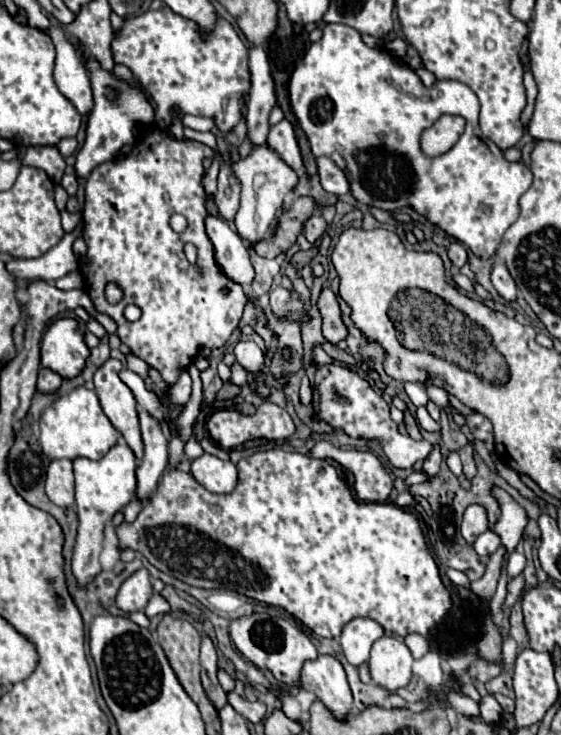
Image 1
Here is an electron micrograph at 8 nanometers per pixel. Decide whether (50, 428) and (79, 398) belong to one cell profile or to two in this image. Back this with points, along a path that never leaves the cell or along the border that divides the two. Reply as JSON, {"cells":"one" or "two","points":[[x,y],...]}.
{"cells":"one","points":[[64,415]]}

